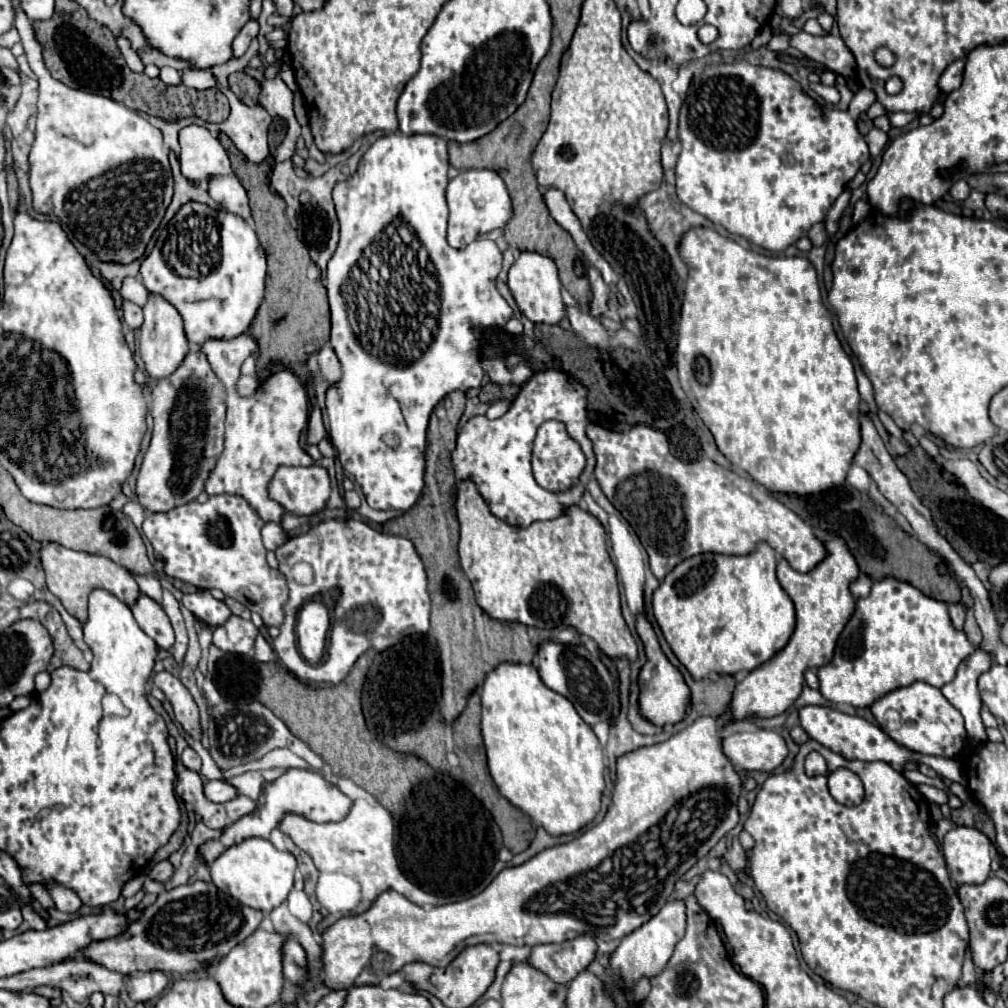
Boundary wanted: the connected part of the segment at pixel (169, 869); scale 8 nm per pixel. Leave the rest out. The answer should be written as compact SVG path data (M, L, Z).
M167 860L160 861L160 863L154 863L152 867L150 867L150 875L156 879L156 881L168 881L170 877L172 877L172 873L174 873L174 867L172 867L172 863Z

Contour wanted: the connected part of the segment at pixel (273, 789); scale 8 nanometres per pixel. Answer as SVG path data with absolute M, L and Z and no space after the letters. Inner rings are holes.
M288 769L282 777L278 777L272 783L266 783L262 787L260 803L256 803L256 809L250 815L244 815L234 825L226 827L222 831L220 839L210 839L210 841L202 843L198 847L198 853L206 863L212 863L222 851L240 843L242 839L250 839L250 837L268 839L270 831L282 823L282 815L296 813L296 815L302 815L314 823L328 823L328 821L344 819L346 813L350 811L350 805L352 805L352 801L338 787L328 783L320 773L308 771L308 769Z

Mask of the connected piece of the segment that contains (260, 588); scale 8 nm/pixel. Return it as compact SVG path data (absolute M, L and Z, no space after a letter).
M214 495L206 503L190 501L168 513L146 513L142 531L154 547L154 557L164 563L164 575L190 583L198 589L220 589L226 597L232 599L242 601L244 595L252 605L250 609L258 611L258 615L262 617L264 627L279 627L284 621L283 605L288 599L287 582L280 571L268 567L266 563L266 549L260 537L262 527L264 521L260 521L260 517L252 513L252 507L242 497Z

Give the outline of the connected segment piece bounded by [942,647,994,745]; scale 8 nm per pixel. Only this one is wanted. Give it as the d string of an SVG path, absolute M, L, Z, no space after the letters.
M976 647L976 651L966 657L960 667L958 673L954 677L954 681L946 683L942 687L944 697L962 713L962 717L966 719L966 729L968 729L968 737L972 743L982 745L988 741L986 737L986 729L984 723L980 719L980 693L978 693L978 677L988 671L992 667L994 659L992 653Z

